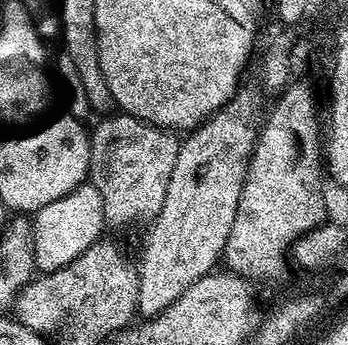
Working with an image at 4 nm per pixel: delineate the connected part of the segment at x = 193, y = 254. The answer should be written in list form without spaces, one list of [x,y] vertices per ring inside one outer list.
[[[241,85],[221,110],[215,110],[201,126],[197,126],[181,141],[170,184],[166,184],[166,200],[150,224],[149,230],[152,231],[144,242],[144,255],[138,258],[140,287],[136,308],[141,319],[158,317],[162,311],[170,308],[170,304],[174,304],[174,300],[178,300],[178,296],[182,296],[182,292],[186,292],[186,288],[190,288],[190,284],[213,273],[224,257],[230,228],[234,228],[234,216],[238,216],[238,200],[242,196],[248,162],[252,159],[256,138],[266,114],[265,91],[259,85],[256,86]]]

